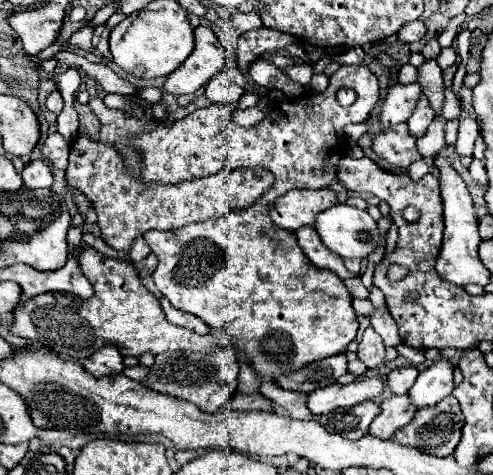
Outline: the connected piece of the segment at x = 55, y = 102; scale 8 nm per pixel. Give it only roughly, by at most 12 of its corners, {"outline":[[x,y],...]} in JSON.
{"outline":[[52,91],[46,97],[46,109],[52,113],[62,111],[60,91]]}

